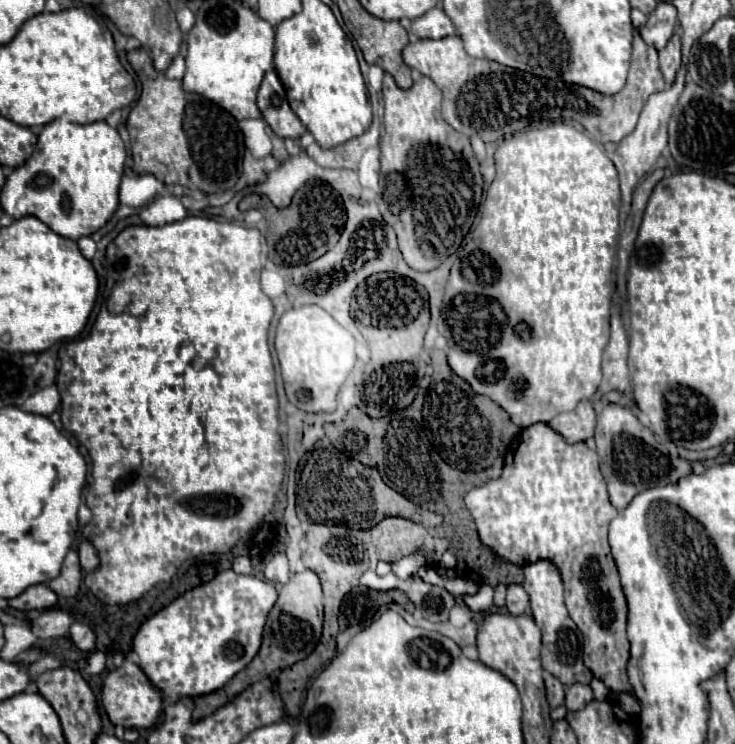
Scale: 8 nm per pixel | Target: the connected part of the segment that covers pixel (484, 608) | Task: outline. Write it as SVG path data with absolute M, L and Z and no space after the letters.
M481 585L479 593L465 595L463 601L471 611L490 612L494 606L494 588L491 585Z

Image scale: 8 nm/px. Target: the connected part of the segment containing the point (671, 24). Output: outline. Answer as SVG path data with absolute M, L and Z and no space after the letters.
M659 3L657 9L649 15L647 25L639 29L639 33L647 45L653 45L659 51L667 45L677 27L679 27L677 9L671 3Z

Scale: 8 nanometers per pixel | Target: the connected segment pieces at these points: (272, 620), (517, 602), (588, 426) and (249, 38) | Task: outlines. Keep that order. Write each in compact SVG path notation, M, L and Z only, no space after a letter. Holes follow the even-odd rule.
M311 569L291 575L289 583L279 587L279 597L267 617L267 623L263 629L263 643L255 659L243 671L239 671L225 687L209 695L193 697L193 703L195 703L193 713L197 717L205 717L205 713L213 713L213 709L227 705L237 693L241 693L241 689L247 689L253 681L259 681L261 677L267 677L273 671L279 671L283 667L289 667L305 659L317 647L321 639L321 625L323 625L323 595L321 595L319 577Z
M509 585L507 587L507 611L513 615L523 615L529 607L529 597L521 585Z
M581 401L575 411L553 417L553 421L549 421L549 425L571 443L585 441L585 439L593 437L593 431L595 431L593 405L589 401ZM589 413L591 413L591 419L589 419Z
M235 1L219 3L217 7L201 7L197 11L197 23L187 35L187 69L183 77L183 89L187 93L197 93L209 101L221 105L235 119L257 119L261 111L257 107L257 91L267 69L273 67L273 27L261 19L255 11L243 7Z

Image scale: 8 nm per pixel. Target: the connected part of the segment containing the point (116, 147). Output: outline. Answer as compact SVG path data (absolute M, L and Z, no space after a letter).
M67 119L47 123L37 149L23 167L13 169L1 191L3 211L13 219L33 215L61 237L79 239L101 229L119 207L119 183L127 151L119 131L105 121L77 125Z

